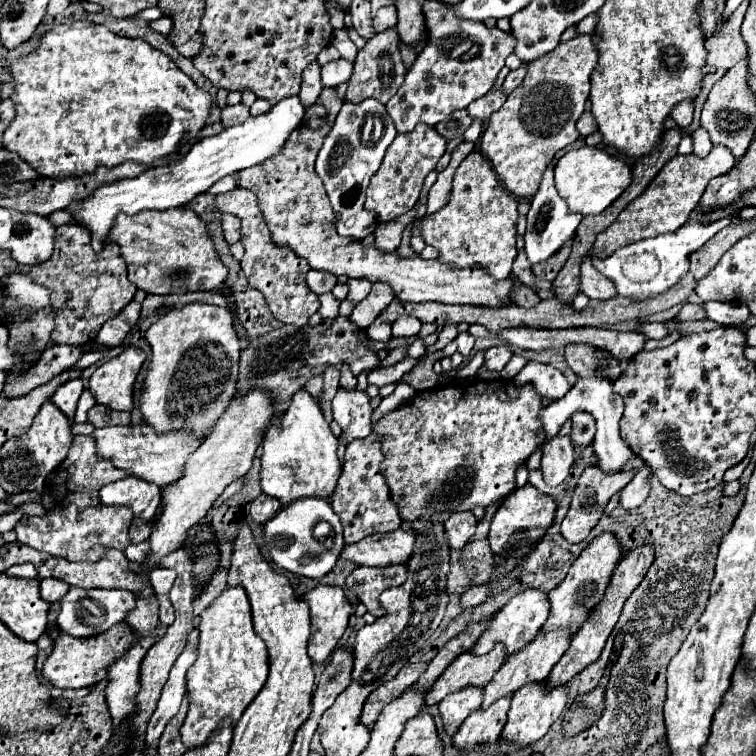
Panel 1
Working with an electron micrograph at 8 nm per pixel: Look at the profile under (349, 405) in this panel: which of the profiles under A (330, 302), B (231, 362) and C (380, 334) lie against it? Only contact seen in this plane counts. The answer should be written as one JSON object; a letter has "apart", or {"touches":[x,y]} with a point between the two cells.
{"A":"apart","B":"apart","C":"apart"}

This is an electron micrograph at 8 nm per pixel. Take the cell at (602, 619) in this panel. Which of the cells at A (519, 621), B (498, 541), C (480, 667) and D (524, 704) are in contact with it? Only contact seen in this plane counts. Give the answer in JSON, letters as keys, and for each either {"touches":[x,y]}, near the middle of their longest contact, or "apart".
{"A":"apart","B":"apart","C":"apart","D":{"touches":[554,688]}}

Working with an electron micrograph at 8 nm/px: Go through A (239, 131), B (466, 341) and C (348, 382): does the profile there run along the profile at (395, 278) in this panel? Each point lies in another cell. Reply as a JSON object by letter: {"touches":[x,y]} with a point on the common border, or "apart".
{"A":{"touches":[274,154]},"B":"apart","C":"apart"}

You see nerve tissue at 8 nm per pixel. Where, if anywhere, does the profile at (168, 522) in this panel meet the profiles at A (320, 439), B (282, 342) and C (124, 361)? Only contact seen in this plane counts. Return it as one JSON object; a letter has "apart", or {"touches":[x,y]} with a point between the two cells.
{"A":{"touches":[263,435]},"B":{"touches":[264,391]},"C":"apart"}

